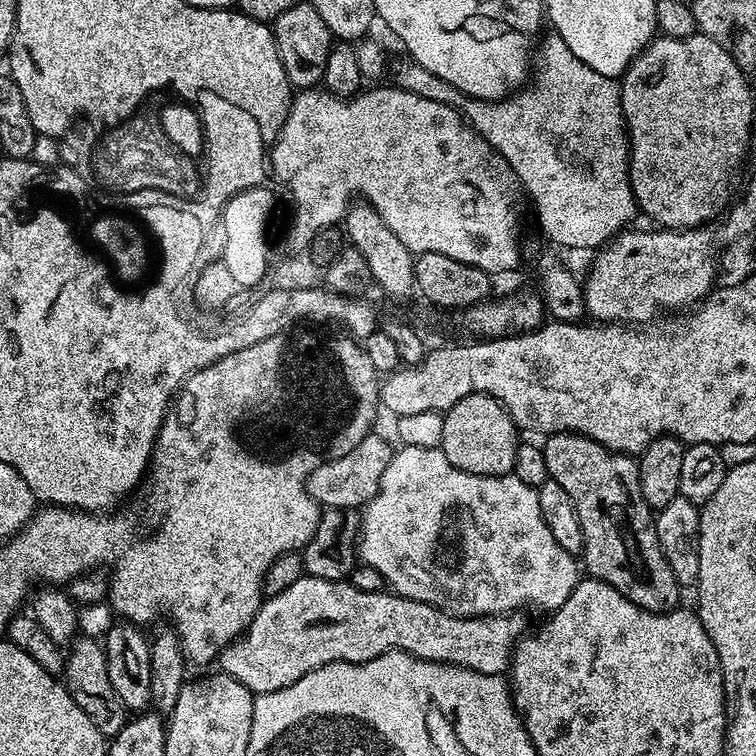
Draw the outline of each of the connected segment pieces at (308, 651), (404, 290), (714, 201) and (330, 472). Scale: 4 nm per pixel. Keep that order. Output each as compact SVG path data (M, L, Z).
M305 574L298 582L294 582L294 586L290 586L290 590L282 590L282 594L267 597L261 603L260 609L254 614L254 618L250 622L250 626L244 633L238 637L234 643L228 645L218 657L219 671L230 678L237 679L238 682L246 686L253 694L261 692L277 692L286 686L290 686L294 682L298 682L298 678L302 678L306 674L310 674L310 670L318 670L326 664L332 664L336 660L342 662L350 662L358 665L362 662L370 662L374 658L378 658L387 652L401 651L408 652L412 656L418 657L419 660L433 660L439 664L457 664L460 668L472 668L476 672L481 672L483 676L498 676L509 671L512 663L512 649L515 648L517 640L520 639L525 631L524 620L520 614L505 614L502 616L454 616L450 612L444 612L440 608L430 606L426 602L418 602L411 600L405 596L398 596L391 590L383 590L381 592L367 593L366 590L356 589L347 579L338 581L323 580L320 577L314 577Z
M349 203L348 213L342 221L347 243L358 249L365 258L376 288L380 287L392 300L410 299L416 292L414 253L404 245L402 238L398 238L398 234L394 234L394 230L390 230L390 226L386 226L386 222L382 222L382 214L378 214L372 204L359 203Z
M697 34L694 36L665 36L657 35L644 49L632 59L632 65L627 68L619 81L620 105L628 139L630 141L630 155L628 158L628 181L632 184L632 193L636 199L639 211L645 212L652 220L657 220L659 227L664 230L683 230L686 228L701 228L717 219L733 203L732 183L736 175L745 167L748 159L748 145L753 143L752 136L752 92L748 89L745 69L737 64L731 56L714 38Z
M369 434L362 438L362 442L358 442L358 446L350 450L350 454L318 466L318 470L314 470L314 474L310 474L308 479L310 498L314 498L316 503L325 509L359 509L376 497L382 482L382 474L386 474L386 466L390 466L390 458L394 451L393 445L388 445L382 437L376 435Z

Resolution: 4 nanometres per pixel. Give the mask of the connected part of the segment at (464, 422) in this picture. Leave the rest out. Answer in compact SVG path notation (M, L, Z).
M470 394L444 413L440 451L446 454L450 466L466 474L506 476L512 472L518 447L518 429L510 414L493 396Z

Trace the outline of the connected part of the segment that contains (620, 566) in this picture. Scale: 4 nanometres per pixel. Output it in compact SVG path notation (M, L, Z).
M554 432L545 440L548 441L543 441L542 447L549 477L554 482L558 482L558 486L562 486L562 490L566 490L566 494L570 494L570 502L574 502L574 510L578 514L578 522L582 526L582 534L584 535L583 571L593 580L601 580L610 586L614 586L614 590L618 590L618 594L630 598L630 602L634 602L634 606L638 606L642 610L647 612L671 612L673 608L681 603L680 592L682 592L682 585L678 582L678 578L674 578L674 570L668 568L668 559L662 550L662 542L658 540L654 510L646 502L646 498L642 494L639 463L629 453L611 452L609 448L602 446L588 436L584 436L581 432Z

